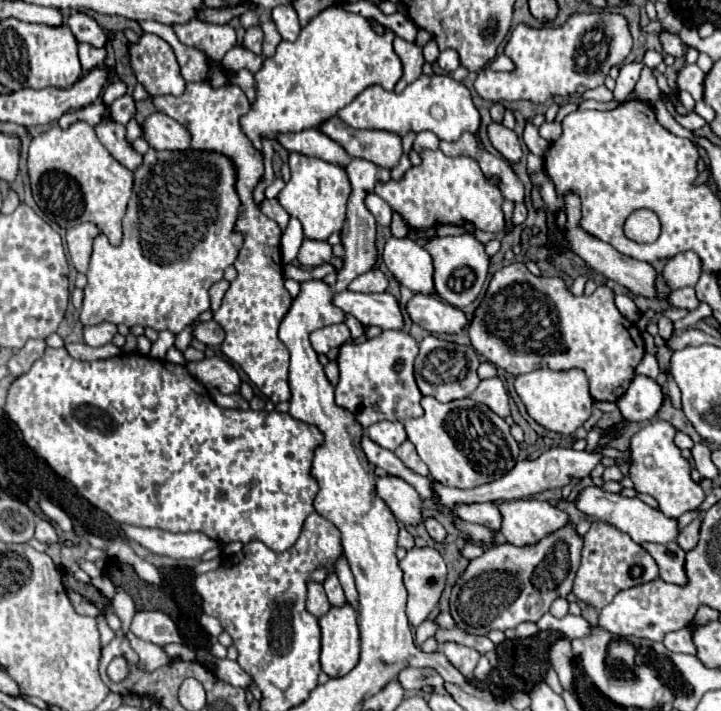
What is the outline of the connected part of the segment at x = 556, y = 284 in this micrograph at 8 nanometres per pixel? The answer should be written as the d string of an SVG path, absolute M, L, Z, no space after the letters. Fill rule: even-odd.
M510 264L494 272L486 296L474 310L474 316L468 324L468 336L478 354L514 376L532 372L536 368L580 368L590 380L590 396L594 400L608 402L616 402L616 396L626 392L626 386L632 382L634 368L640 364L646 352L640 328L618 312L614 304L614 292L608 286L598 286L590 296L574 296L562 278L534 276L524 264Z

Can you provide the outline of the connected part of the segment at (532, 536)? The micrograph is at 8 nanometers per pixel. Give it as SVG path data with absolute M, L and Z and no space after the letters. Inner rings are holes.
M536 498L506 500L498 504L498 510L502 514L500 532L516 546L536 544L548 532L568 524L568 514L564 510Z

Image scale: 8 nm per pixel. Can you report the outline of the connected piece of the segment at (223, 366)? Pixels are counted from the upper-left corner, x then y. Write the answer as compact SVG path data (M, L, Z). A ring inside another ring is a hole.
M222 356L204 358L198 362L188 362L186 368L206 384L206 388L218 388L222 394L236 394L240 392L240 376L236 368Z

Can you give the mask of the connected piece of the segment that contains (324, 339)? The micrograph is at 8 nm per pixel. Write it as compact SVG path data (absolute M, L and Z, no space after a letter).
M346 324L326 326L326 328L320 328L320 330L312 332L312 336L310 336L312 348L318 354L328 354L332 348L338 348L338 346L346 344L346 340L350 340L350 330L346 328Z

